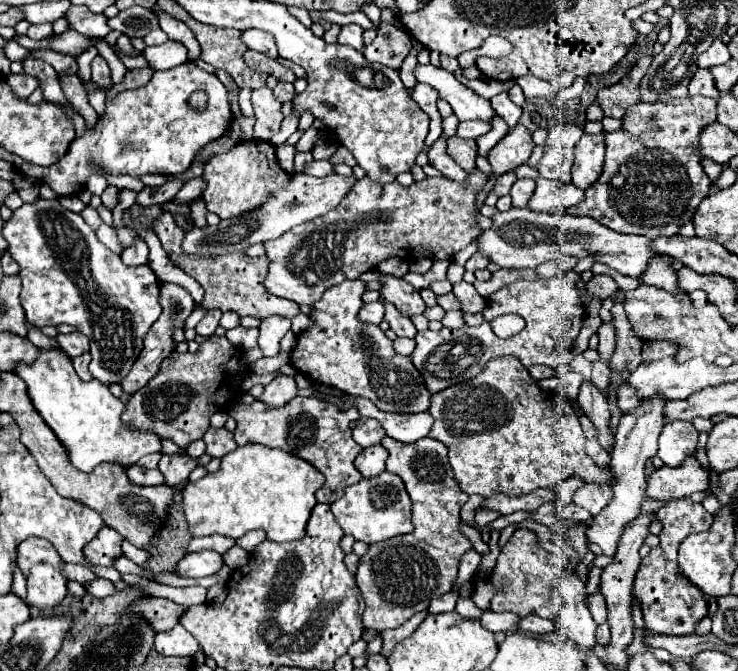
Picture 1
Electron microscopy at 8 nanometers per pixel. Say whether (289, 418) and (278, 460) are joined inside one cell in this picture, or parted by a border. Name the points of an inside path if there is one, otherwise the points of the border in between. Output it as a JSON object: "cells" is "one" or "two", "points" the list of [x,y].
{"cells":"two","points":[[255,443],[266,445],[271,449],[281,449],[281,451],[286,451],[307,461]]}

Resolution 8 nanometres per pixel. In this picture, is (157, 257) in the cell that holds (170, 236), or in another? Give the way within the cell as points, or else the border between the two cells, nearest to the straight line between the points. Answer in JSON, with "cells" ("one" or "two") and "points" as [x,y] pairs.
{"cells":"two","points":[[153,231],[159,237],[161,245],[171,263],[191,275],[203,287],[204,297],[199,304]]}

